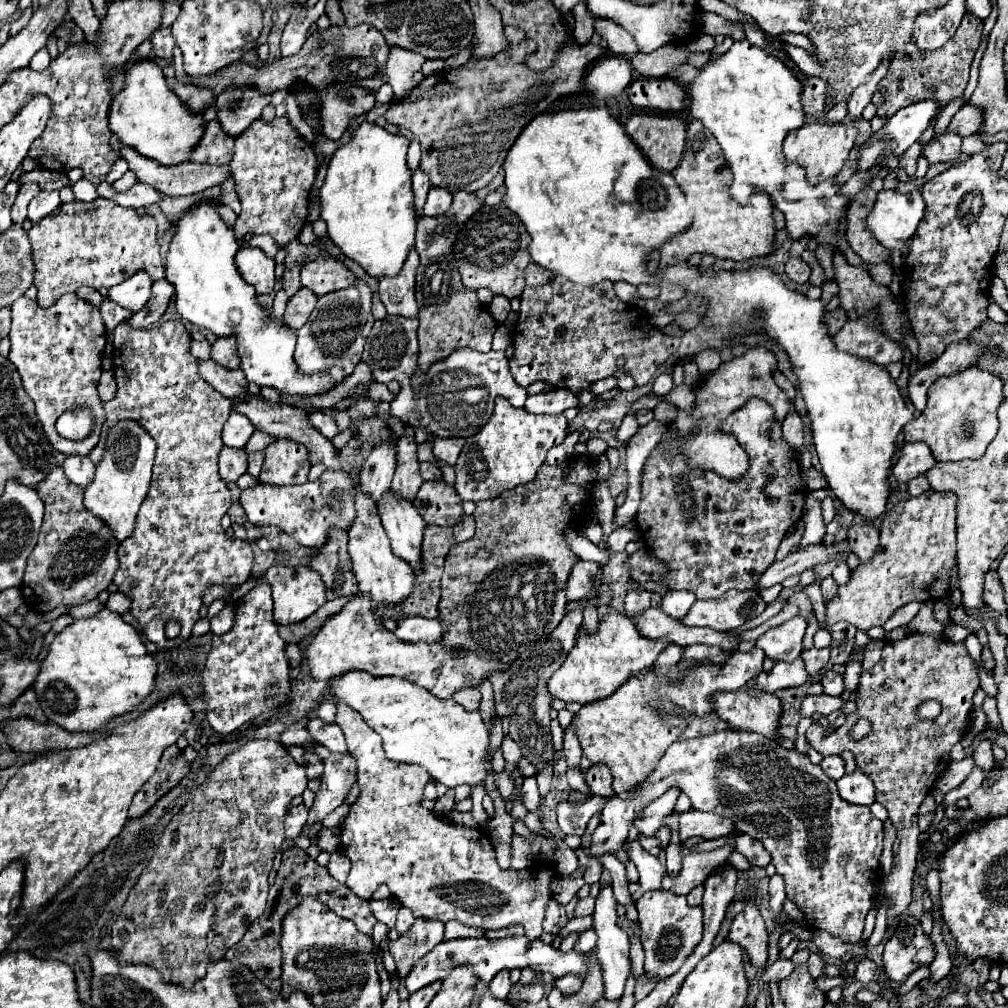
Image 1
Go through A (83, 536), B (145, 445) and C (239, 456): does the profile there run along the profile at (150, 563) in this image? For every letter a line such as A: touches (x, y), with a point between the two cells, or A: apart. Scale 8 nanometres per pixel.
A: touches (118, 562)
B: touches (151, 468)
C: touches (218, 469)

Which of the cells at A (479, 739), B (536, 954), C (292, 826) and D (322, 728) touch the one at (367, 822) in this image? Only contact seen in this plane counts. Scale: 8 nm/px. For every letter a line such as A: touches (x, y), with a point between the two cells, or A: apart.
A: touches (382, 741)
B: touches (530, 938)
C: apart
D: touches (343, 735)

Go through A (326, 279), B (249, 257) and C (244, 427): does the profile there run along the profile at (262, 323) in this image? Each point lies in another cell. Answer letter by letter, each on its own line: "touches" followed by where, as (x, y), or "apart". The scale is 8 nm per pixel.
A: apart
B: touches (242, 276)
C: apart

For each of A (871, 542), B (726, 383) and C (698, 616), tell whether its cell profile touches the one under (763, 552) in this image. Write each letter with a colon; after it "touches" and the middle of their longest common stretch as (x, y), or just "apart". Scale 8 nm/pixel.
A: apart
B: touches (736, 440)
C: touches (725, 593)

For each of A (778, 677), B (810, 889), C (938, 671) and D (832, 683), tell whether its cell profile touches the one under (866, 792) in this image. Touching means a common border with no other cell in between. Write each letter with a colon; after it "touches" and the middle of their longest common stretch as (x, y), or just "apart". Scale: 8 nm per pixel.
A: apart
B: touches (847, 800)
C: touches (871, 779)
D: apart

